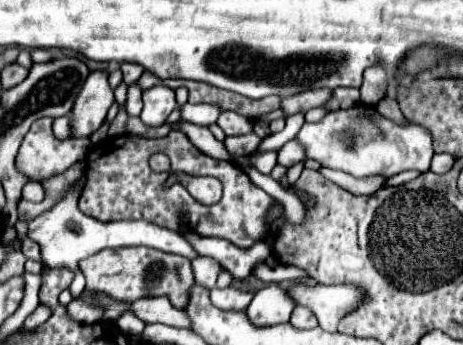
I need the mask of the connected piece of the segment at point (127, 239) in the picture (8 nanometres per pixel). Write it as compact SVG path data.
M71 182L69 188L63 192L63 196L57 200L57 206L49 212L39 214L29 222L29 238L39 244L41 258L45 266L49 268L69 268L75 273L69 290L75 300L85 288L85 277L79 270L79 260L89 258L105 248L123 248L123 246L151 246L163 252L179 254L189 260L197 256L197 252L191 248L191 244L181 234L171 234L171 230L163 230L159 226L151 226L151 222L143 220L119 220L119 222L101 222L91 216L81 214L77 200L81 196L81 186L77 182Z

